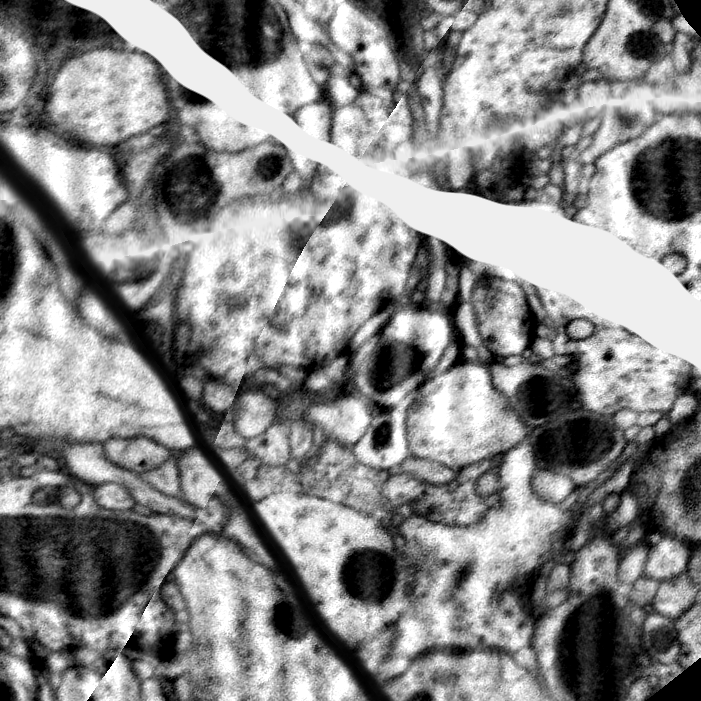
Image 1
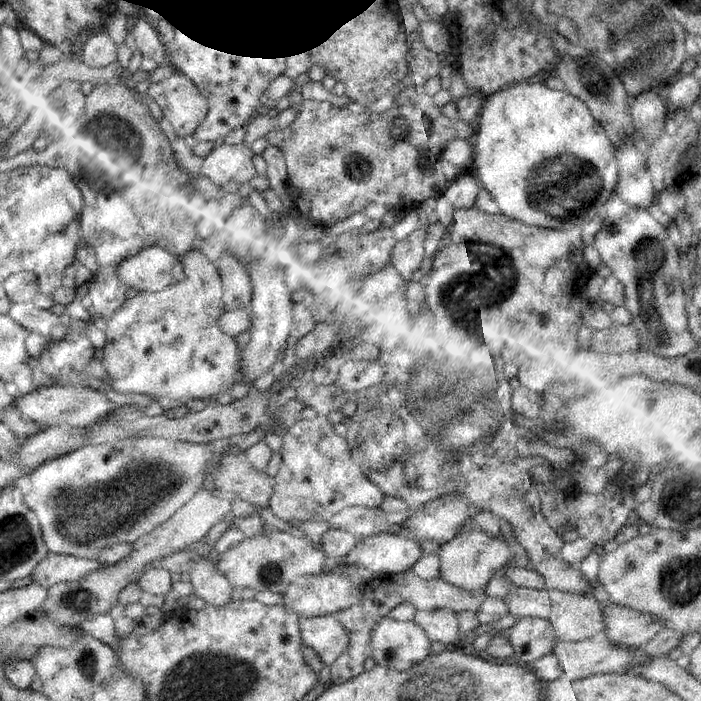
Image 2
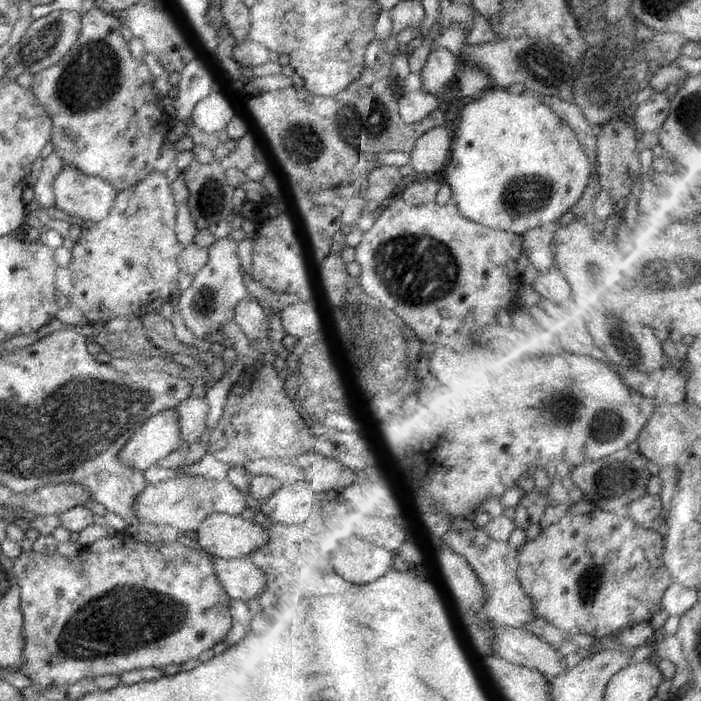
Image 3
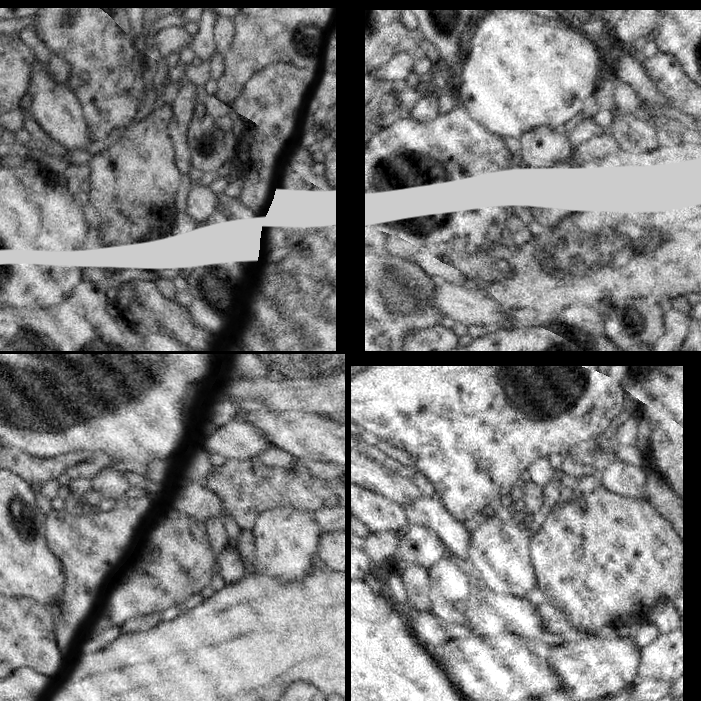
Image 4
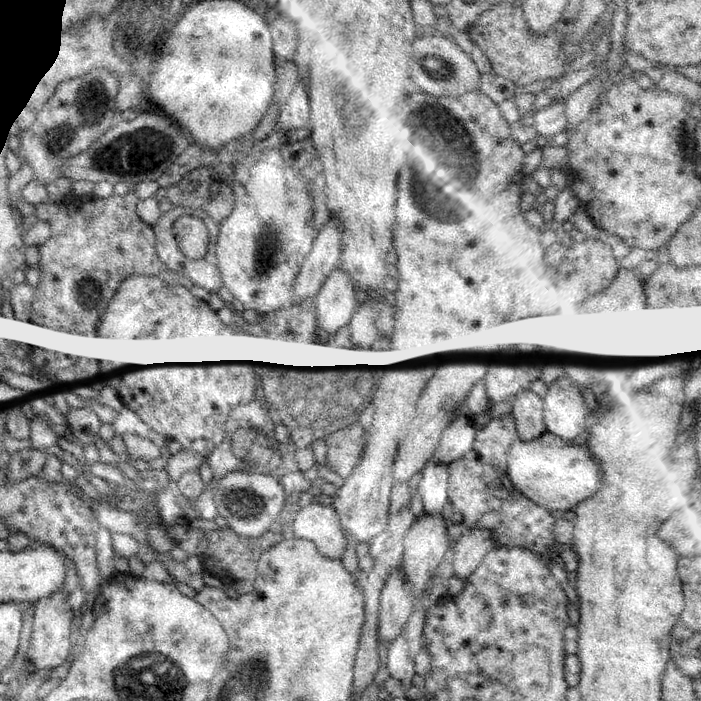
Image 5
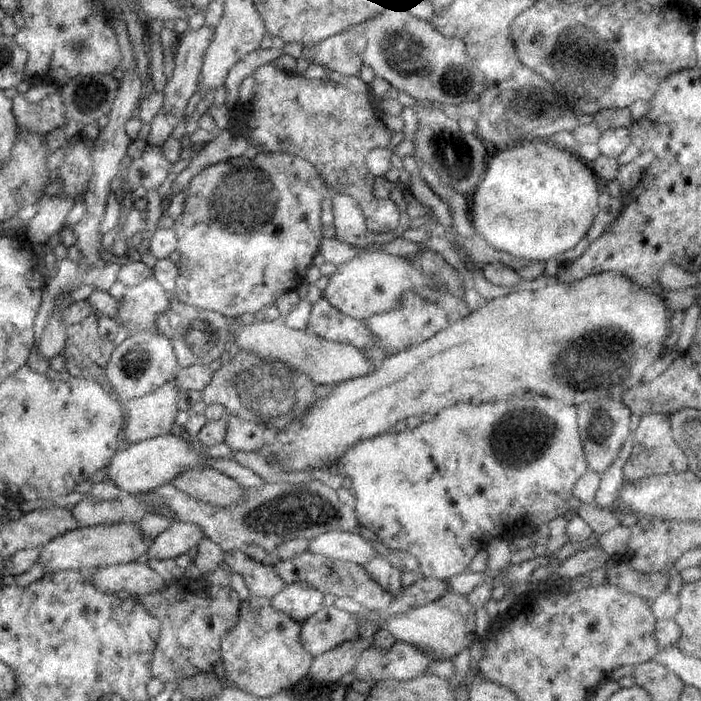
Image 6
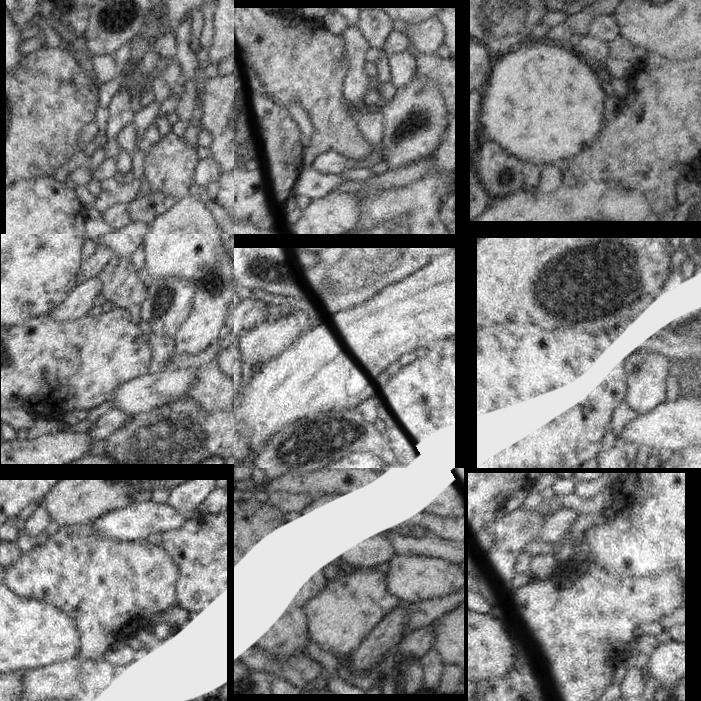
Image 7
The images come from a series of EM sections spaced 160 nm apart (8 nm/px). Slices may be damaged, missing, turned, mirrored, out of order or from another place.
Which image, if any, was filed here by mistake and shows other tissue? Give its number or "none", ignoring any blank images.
1

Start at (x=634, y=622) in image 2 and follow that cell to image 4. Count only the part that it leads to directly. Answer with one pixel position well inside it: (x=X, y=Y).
(x=501, y=551)

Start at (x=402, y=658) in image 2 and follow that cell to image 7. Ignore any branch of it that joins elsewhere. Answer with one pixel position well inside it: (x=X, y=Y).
(x=415, y=579)

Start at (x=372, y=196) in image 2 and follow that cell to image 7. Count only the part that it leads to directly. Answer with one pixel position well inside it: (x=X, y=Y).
(x=300, y=63)

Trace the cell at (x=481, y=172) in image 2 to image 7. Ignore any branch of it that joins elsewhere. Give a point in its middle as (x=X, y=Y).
(x=541, y=102)

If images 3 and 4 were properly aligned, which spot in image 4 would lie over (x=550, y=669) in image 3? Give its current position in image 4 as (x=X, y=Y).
(x=588, y=644)

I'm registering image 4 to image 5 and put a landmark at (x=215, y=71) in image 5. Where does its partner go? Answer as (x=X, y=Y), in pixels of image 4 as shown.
(x=533, y=77)

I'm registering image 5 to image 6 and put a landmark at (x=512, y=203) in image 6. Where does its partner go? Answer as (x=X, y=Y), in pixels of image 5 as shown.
(x=218, y=84)

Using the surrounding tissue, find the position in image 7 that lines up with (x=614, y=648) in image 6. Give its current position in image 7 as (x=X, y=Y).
(x=649, y=602)

